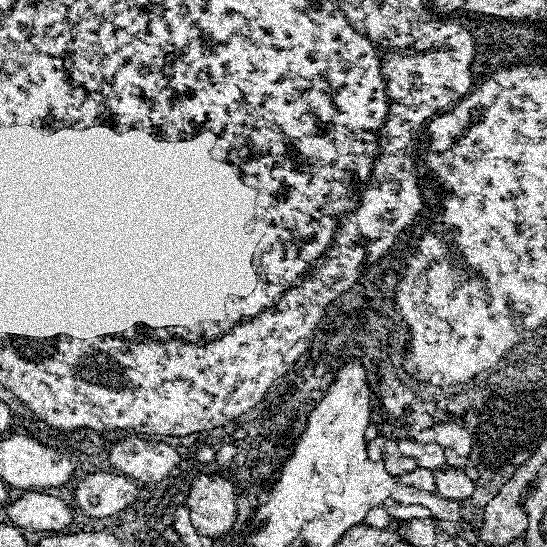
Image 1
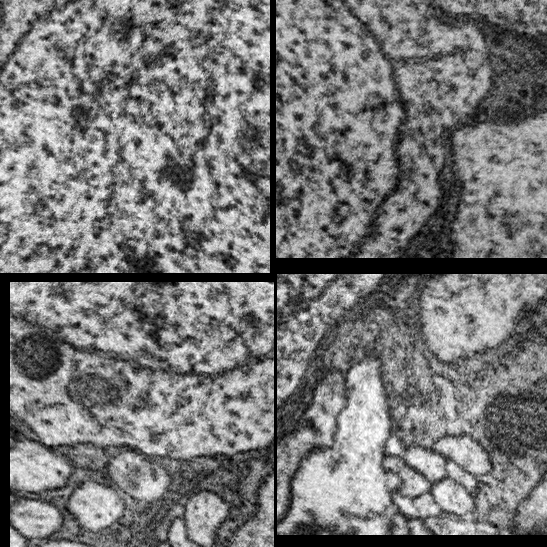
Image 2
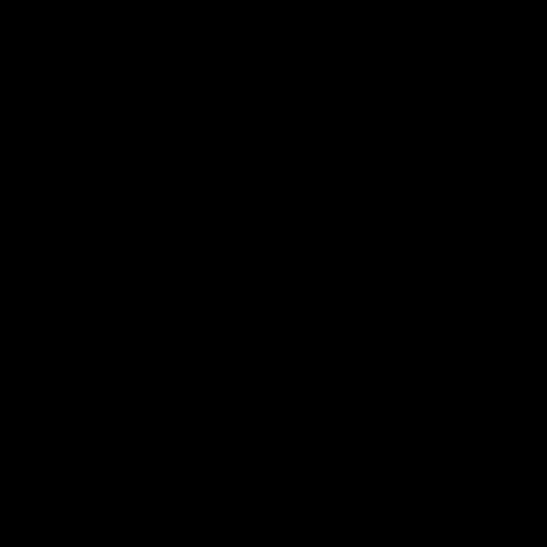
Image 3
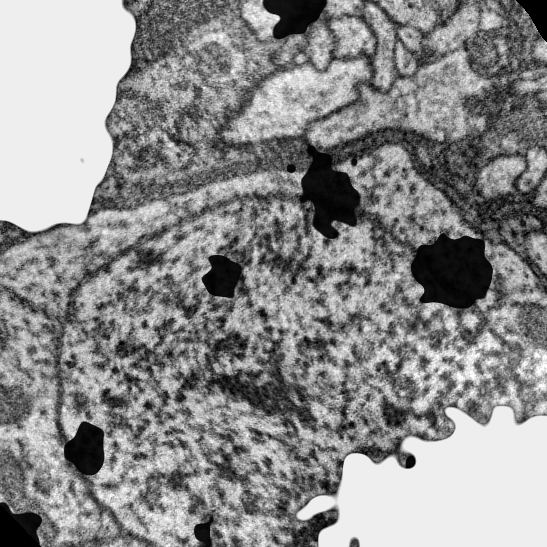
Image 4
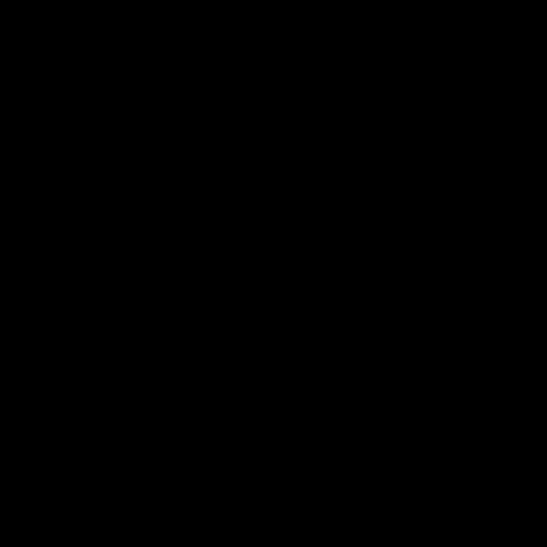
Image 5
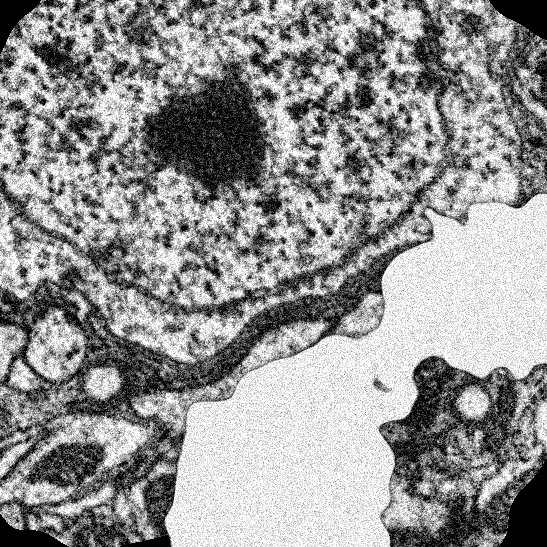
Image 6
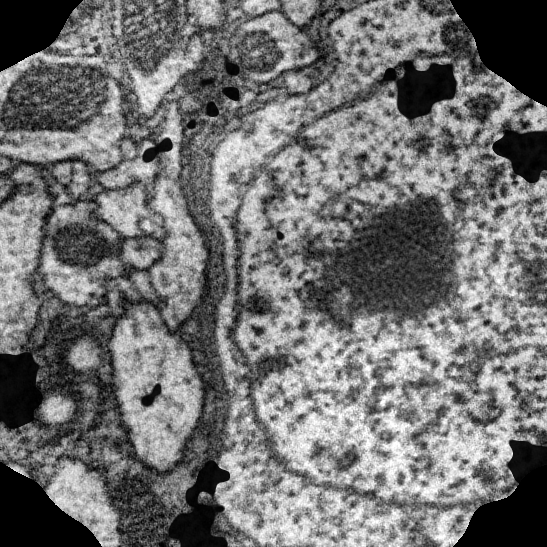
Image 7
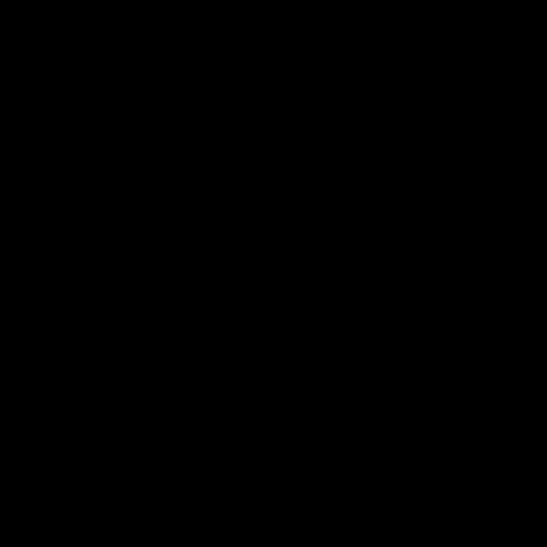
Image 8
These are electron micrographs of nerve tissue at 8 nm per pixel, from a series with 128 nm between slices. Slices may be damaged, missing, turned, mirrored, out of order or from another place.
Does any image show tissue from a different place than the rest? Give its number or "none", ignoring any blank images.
none

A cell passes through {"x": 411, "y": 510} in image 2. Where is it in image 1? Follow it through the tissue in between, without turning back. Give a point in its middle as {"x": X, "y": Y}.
{"x": 420, "y": 479}

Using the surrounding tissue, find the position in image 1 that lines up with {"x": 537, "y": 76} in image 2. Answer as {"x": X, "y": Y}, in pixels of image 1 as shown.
{"x": 526, "y": 63}

